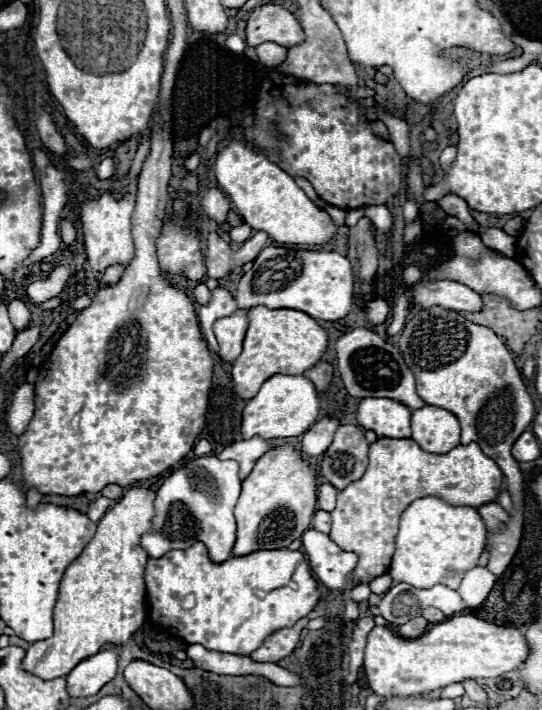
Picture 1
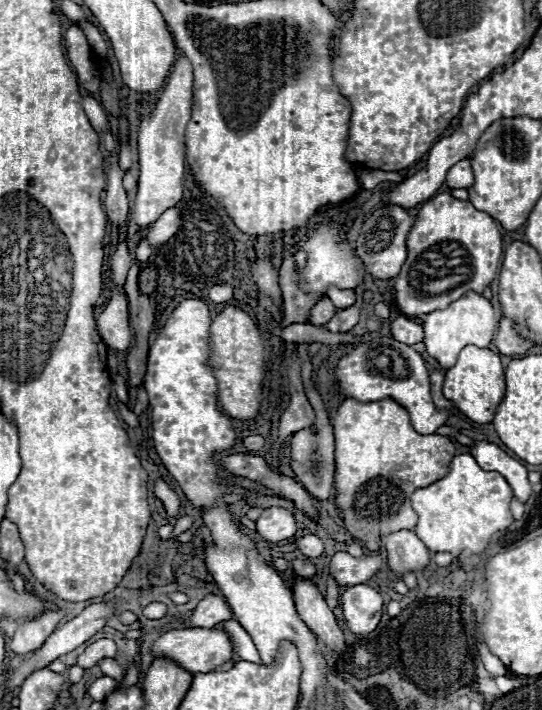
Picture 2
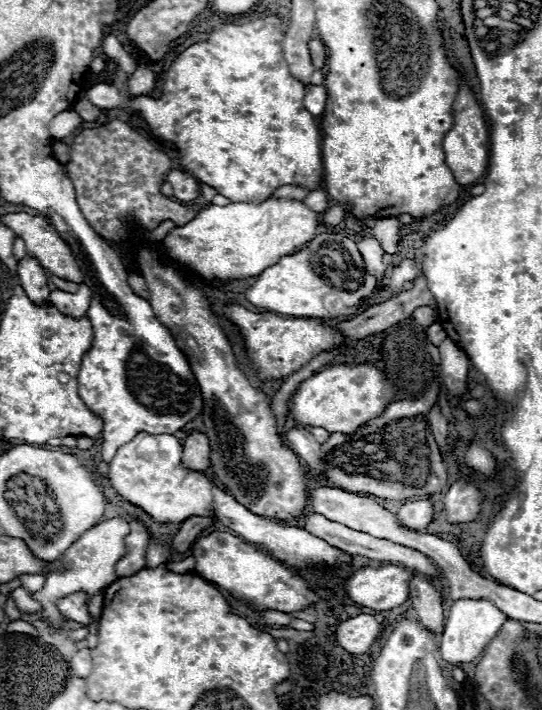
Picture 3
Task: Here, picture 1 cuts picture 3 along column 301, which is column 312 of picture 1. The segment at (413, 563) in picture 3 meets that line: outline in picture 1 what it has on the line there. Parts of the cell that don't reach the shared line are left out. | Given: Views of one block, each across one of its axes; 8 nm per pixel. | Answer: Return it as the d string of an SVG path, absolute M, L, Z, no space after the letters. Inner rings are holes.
M318 510L318 512L314 514L312 528L314 528L314 530L320 530L320 532L324 532L324 534L328 534L328 530L330 530L330 512Z

